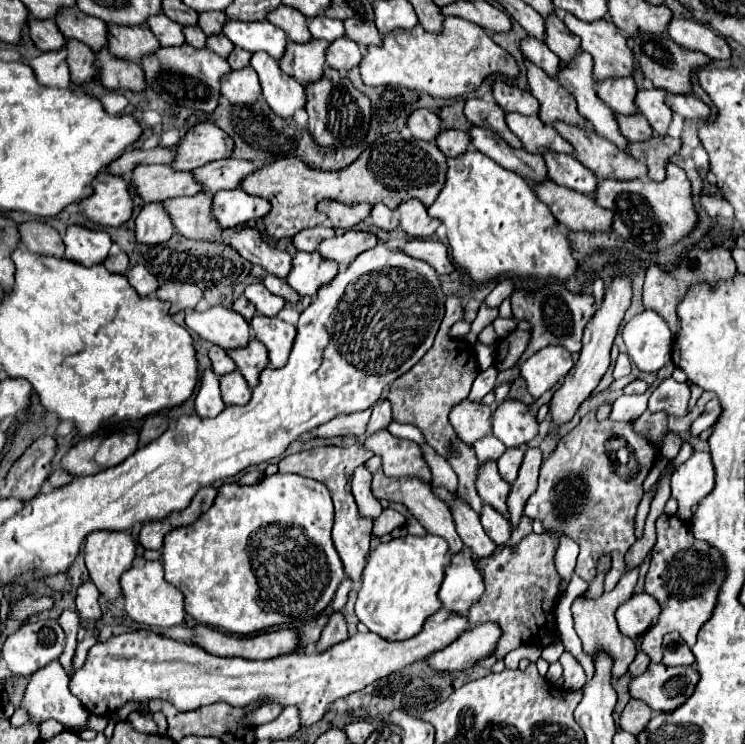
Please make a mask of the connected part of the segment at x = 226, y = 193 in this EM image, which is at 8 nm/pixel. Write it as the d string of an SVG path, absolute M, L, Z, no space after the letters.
M220 190L212 200L212 214L222 230L236 228L248 220L258 220L268 214L270 204L264 198L248 196L244 190Z

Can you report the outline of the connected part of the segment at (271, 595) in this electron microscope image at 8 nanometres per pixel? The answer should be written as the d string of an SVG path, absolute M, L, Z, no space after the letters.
M274 474L274 476L264 476L262 482L258 484L252 484L252 486L242 486L242 484L222 484L218 488L218 496L212 504L212 508L198 520L194 522L192 526L186 526L186 528L178 528L174 532L170 532L166 538L164 538L164 552L162 552L162 564L164 564L164 572L166 572L166 580L180 588L180 592L184 594L186 598L186 612L198 622L198 624L204 624L204 626L212 626L216 630L222 630L222 632L228 632L228 634L242 634L242 636L248 636L248 634L256 634L256 632L262 632L262 630L268 630L272 626L282 626L282 624L288 624L288 626L296 626L302 624L302 622L308 622L312 618L316 618L334 598L334 592L338 590L338 586L342 584L342 580L346 578L344 574L344 564L340 562L340 556L336 554L336 548L332 544L332 538L330 538L330 530L332 530L332 522L334 522L334 506L332 506L332 500L330 500L330 494L326 490L324 484L316 482L316 480L310 480L310 478L304 478L304 476L296 476L296 474Z

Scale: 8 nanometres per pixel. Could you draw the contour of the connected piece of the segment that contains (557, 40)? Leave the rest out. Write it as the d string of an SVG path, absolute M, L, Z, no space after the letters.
M552 16L546 22L546 44L560 58L562 66L568 66L568 62L580 54L580 38L564 26L560 16Z

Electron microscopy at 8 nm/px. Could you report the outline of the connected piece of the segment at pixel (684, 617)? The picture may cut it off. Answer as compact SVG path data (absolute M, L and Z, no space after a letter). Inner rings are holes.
M662 514L656 520L658 540L652 548L650 568L646 574L646 592L654 596L662 608L658 622L642 636L642 650L650 656L652 662L662 660L662 638L668 632L680 632L688 646L696 644L696 634L712 616L716 608L716 598L720 584L726 578L726 568L722 554L704 540L694 538L690 524L682 522L678 516ZM686 552L686 558L678 558Z

